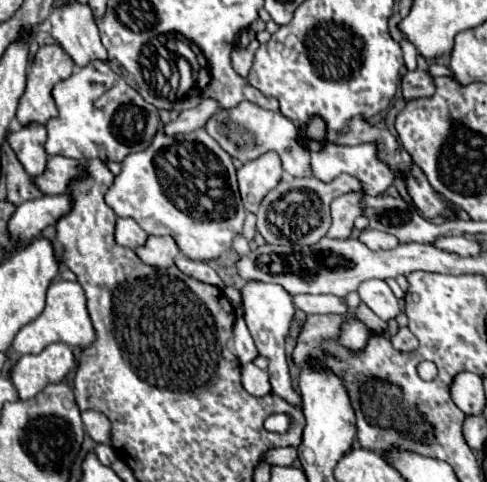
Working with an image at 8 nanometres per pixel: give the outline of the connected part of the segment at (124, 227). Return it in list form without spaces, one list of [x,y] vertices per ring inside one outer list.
[[[118,219],[116,221],[116,243],[128,249],[136,249],[146,243],[148,233],[134,219]]]

